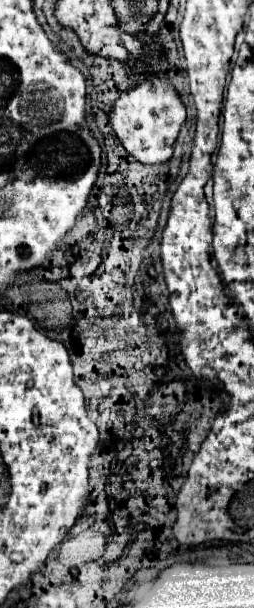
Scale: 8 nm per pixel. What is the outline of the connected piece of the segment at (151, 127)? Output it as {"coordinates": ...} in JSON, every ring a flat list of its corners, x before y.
{"coordinates":[[148,67,148,81,116,101,114,111,110,113,110,125,116,131,124,149,138,161,162,159,162,163,166,163,172,157,172,145,186,119,186,111,172,85,158,78,158,71,158,68]]}

